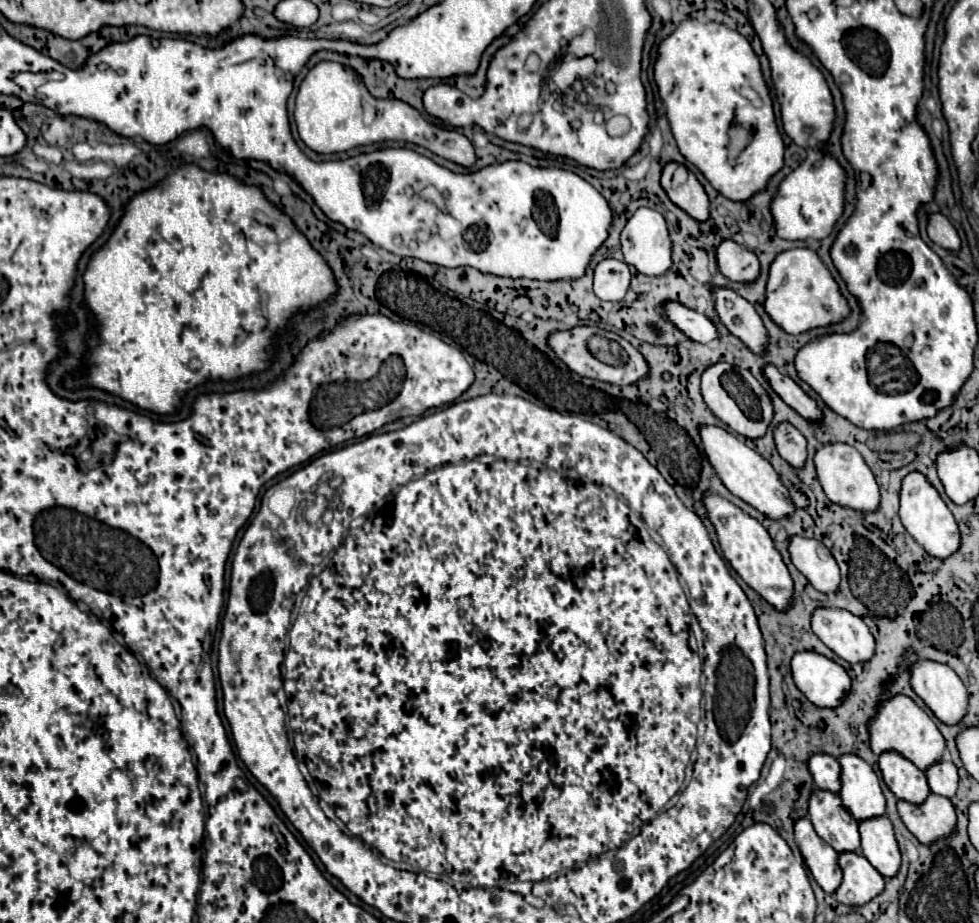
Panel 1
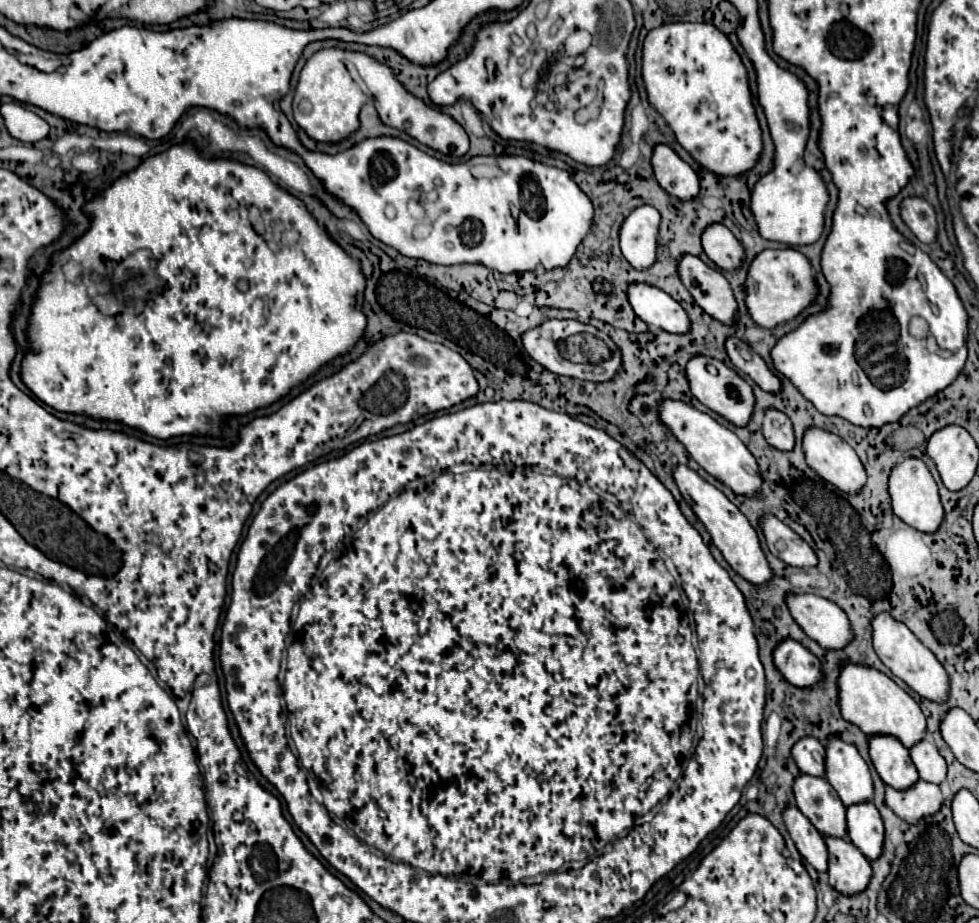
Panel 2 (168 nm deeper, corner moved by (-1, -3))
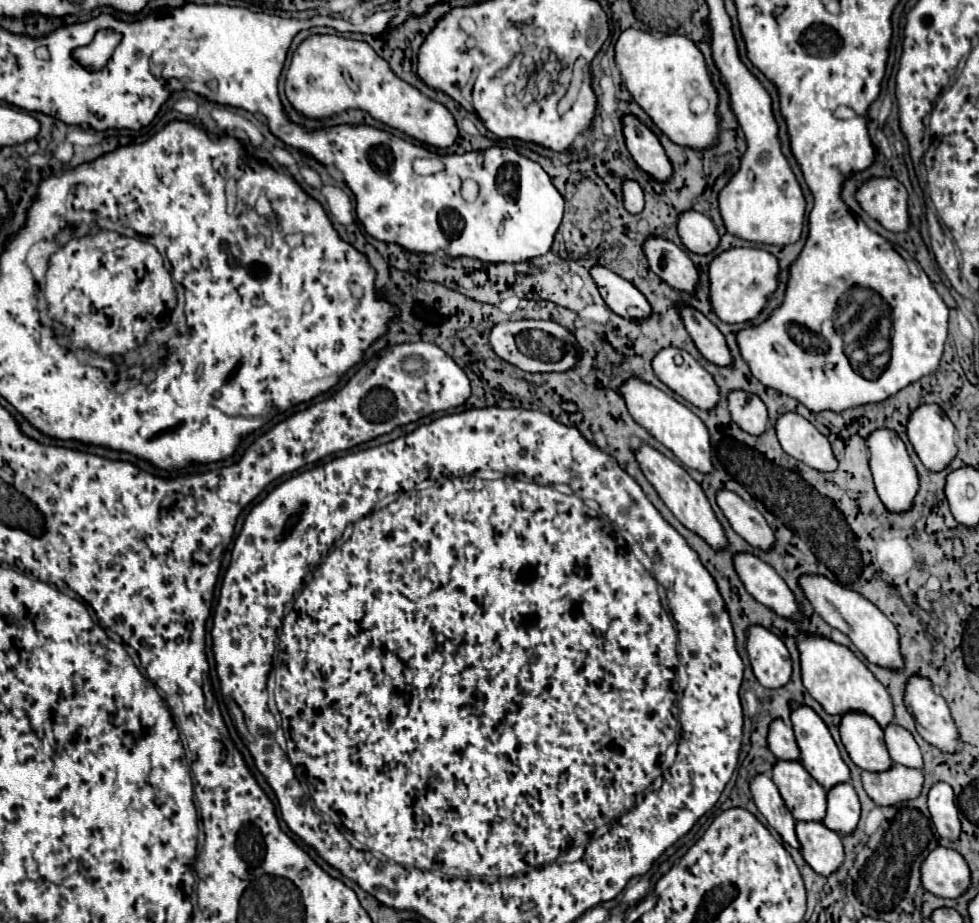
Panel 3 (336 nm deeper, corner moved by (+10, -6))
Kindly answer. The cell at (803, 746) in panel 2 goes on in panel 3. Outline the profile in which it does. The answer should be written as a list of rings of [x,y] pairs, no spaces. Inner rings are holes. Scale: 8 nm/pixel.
[[[775,719],[769,727],[769,749],[781,761],[801,761],[801,751],[793,727],[785,725],[781,719]]]

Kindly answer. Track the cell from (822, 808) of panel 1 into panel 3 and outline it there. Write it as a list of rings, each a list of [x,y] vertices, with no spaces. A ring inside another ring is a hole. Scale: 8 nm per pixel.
[[[777,761],[773,767],[773,783],[777,785],[787,809],[795,821],[817,821],[825,819],[827,791],[805,771],[801,763]]]

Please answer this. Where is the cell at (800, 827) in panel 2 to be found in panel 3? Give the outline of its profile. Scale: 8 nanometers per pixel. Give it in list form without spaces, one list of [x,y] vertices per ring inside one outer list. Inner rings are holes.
[[[757,775],[751,781],[751,793],[753,793],[757,809],[763,813],[767,823],[781,835],[781,839],[785,843],[789,843],[793,849],[801,849],[801,843],[795,835],[795,819],[793,819],[791,811],[787,811],[771,777]]]

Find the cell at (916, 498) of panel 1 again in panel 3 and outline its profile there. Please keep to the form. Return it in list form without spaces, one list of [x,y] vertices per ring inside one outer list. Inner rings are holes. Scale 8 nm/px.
[[[875,431],[875,435],[871,435],[867,439],[869,451],[871,451],[871,473],[873,473],[873,481],[875,481],[875,489],[879,499],[883,501],[885,509],[891,513],[907,513],[913,509],[915,503],[915,495],[919,491],[919,477],[915,471],[915,465],[911,463],[911,457],[903,445],[903,441],[899,439],[899,435],[895,435],[895,431]]]

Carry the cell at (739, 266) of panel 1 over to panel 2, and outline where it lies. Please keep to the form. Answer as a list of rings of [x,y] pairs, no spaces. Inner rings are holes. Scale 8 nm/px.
[[[710,224],[710,228],[702,232],[702,248],[706,256],[724,270],[740,266],[744,258],[740,242],[724,224]]]

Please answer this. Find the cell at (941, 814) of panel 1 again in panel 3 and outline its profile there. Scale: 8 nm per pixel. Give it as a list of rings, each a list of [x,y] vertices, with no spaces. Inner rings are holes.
[[[893,765],[891,771],[885,773],[863,771],[861,777],[867,795],[883,807],[893,807],[901,801],[917,799],[923,789],[923,773],[899,765]]]

